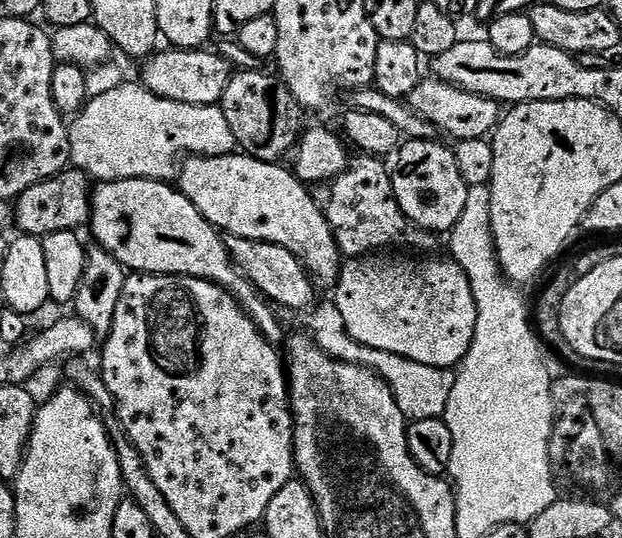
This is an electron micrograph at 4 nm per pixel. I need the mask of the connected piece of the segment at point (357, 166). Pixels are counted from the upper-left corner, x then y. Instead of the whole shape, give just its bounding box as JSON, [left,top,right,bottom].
[326,155,437,258]

